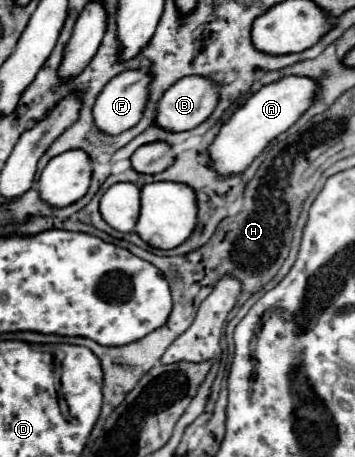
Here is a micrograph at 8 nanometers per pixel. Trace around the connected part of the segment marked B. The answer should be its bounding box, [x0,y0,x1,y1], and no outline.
[156,75,220,131]

